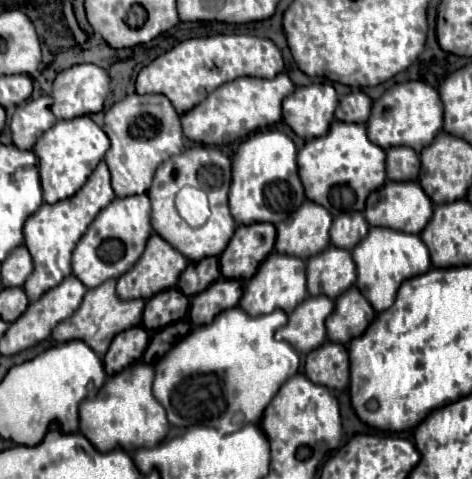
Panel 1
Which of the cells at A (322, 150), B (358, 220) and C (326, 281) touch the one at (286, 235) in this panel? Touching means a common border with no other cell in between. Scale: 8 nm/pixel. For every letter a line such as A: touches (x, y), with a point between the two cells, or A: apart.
A: touches (322, 206)
B: touches (329, 231)
C: touches (318, 253)

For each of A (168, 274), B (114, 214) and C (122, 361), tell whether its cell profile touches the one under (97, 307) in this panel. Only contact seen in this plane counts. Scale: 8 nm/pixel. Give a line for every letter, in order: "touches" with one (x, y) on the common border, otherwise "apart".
A: touches (125, 299)
B: touches (102, 282)
C: touches (117, 335)

